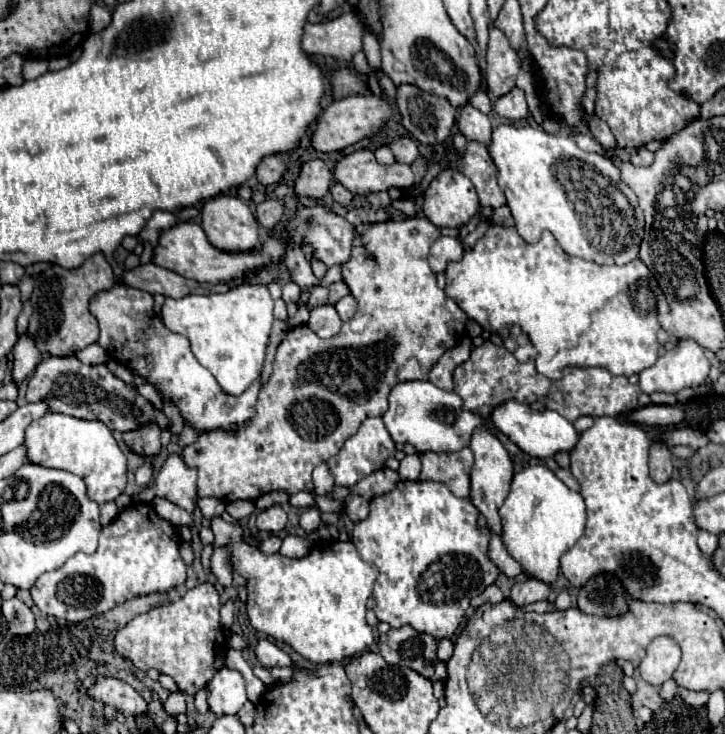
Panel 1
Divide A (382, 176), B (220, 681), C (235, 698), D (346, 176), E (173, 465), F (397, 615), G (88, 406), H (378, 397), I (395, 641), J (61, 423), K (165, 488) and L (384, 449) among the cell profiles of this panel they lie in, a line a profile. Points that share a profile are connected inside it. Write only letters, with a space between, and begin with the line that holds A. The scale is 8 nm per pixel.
A D
B C
E K
F
G
H
I
J
L

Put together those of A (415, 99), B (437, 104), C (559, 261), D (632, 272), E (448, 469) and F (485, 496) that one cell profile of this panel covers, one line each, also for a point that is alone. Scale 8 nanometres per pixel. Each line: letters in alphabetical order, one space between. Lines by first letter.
A B
C D
E
F

